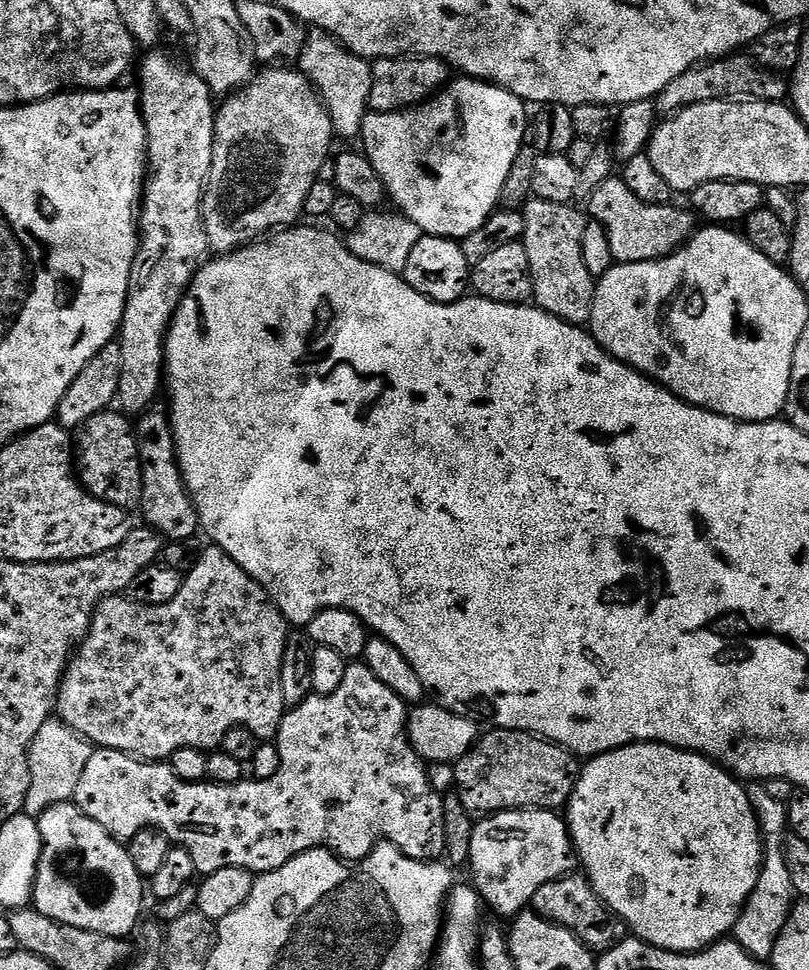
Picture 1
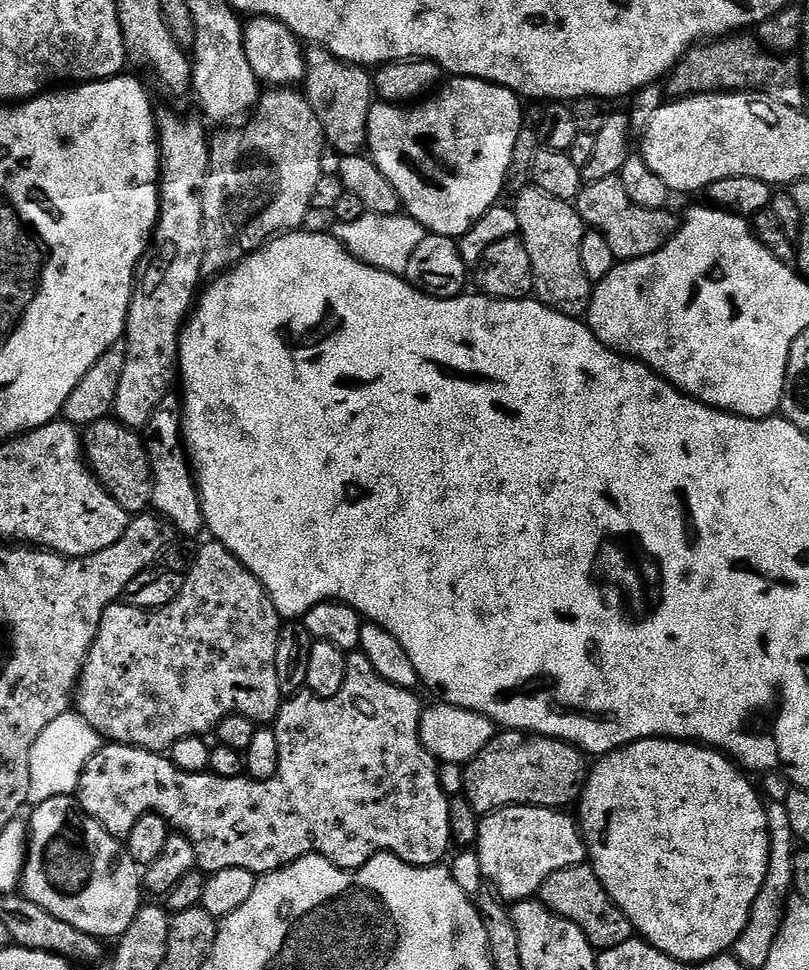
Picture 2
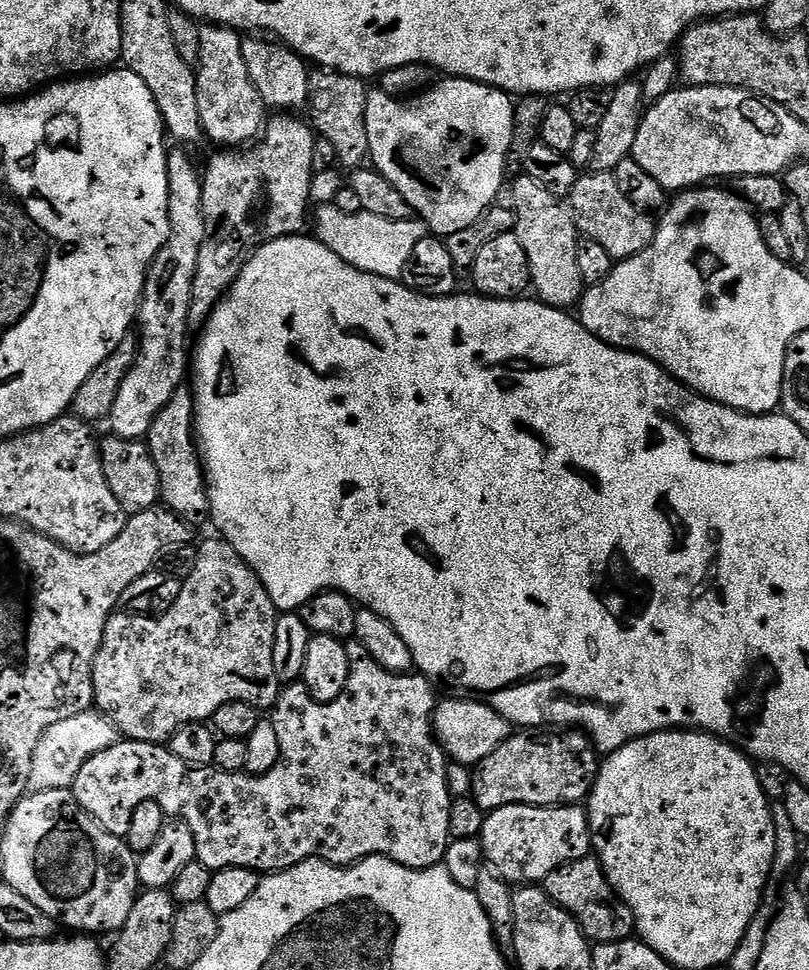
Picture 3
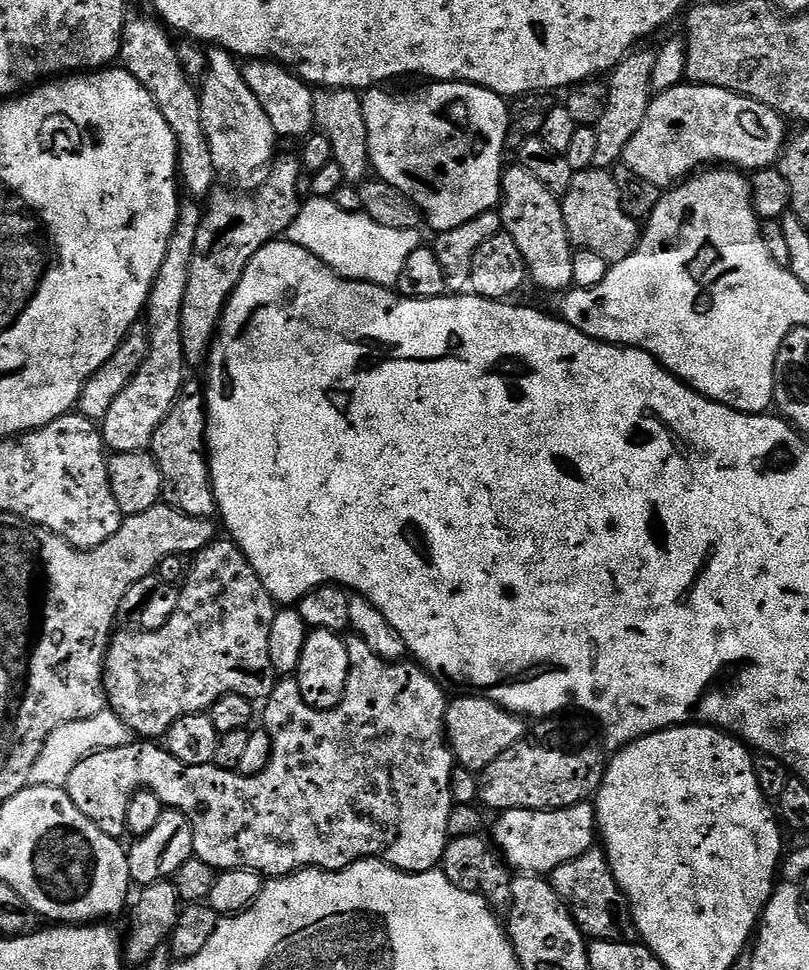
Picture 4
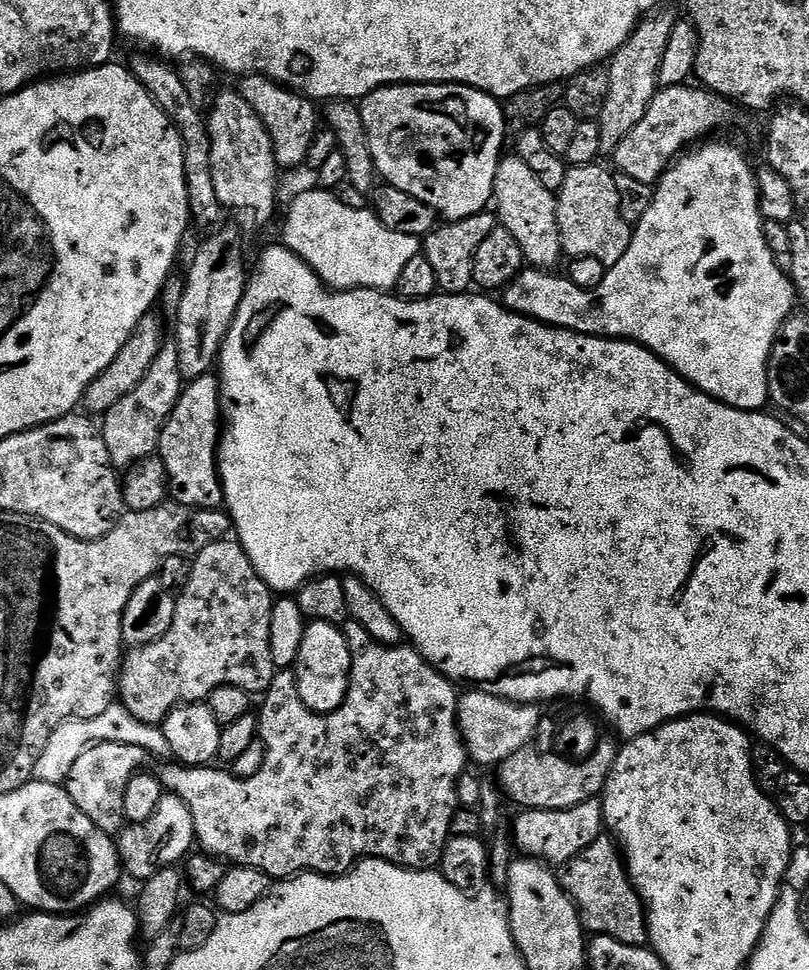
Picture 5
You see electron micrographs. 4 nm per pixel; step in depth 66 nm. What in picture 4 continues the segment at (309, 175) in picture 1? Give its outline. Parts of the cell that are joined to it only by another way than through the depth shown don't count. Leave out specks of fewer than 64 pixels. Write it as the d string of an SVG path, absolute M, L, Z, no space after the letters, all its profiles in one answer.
M295 155L282 156L267 169L263 177L264 185L257 190L256 197L248 196L240 200L238 193L223 187L207 197L206 211L194 242L186 298L182 298L182 350L185 365L203 365L207 361L212 343L216 340L216 332L220 329L220 320L224 317L224 308L250 258L254 258L254 254L258 254L258 250L262 250L262 246L271 240L283 237L300 213L301 161Z

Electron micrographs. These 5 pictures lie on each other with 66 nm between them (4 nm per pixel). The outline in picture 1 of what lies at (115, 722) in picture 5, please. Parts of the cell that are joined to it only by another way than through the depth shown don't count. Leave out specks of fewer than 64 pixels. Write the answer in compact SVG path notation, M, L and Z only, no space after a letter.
M50 718L38 730L34 742L28 751L30 766L30 790L26 794L24 812L39 818L45 810L55 804L67 804L76 795L78 778L82 778L82 770L86 770L86 762L90 762L93 745L74 730L64 725L59 718Z

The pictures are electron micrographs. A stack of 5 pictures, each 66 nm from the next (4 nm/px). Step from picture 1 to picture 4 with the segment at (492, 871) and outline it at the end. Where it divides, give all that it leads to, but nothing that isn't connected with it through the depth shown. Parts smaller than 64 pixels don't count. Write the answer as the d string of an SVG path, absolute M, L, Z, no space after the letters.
M591 803L575 804L569 808L547 808L546 810L526 810L515 808L499 813L496 824L496 844L504 863L520 874L551 874L562 862L570 862L586 854L597 843L596 809Z

